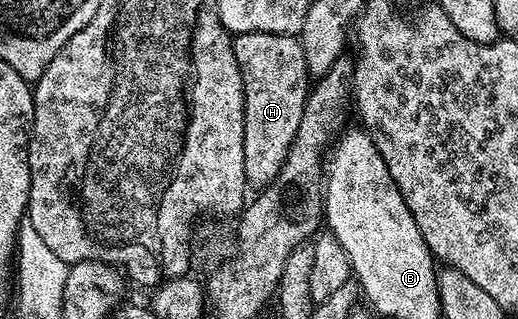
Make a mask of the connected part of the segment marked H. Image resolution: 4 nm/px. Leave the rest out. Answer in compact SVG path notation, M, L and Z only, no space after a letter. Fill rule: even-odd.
M241 32L234 37L235 58L243 83L243 121L245 122L245 178L252 189L272 184L285 166L285 154L293 146L297 126L309 95L309 73L302 43L294 36L274 36L268 32Z

